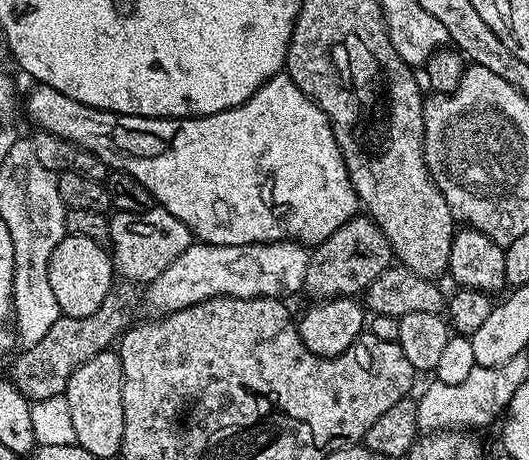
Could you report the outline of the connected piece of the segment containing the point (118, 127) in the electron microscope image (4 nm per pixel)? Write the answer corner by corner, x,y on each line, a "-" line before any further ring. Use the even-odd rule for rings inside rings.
279,73
268,80
263,87
256,89
248,101
236,105
232,109
224,109
220,113
211,115
200,115
197,119
149,119
139,115
118,115
115,111
105,111
99,107
86,107
80,101
72,101
72,97
64,97
51,87
41,85
33,88
35,91
30,96
25,96
24,107
30,114
30,119
35,124
35,128
47,131
50,135
64,137
84,149
88,149
100,161
104,161
107,168
116,171
127,171
148,193
152,193
155,204
163,207
172,217
184,221
184,225
189,229
191,236
197,242
211,243
212,245
252,245
253,243
274,243
278,239
289,239
295,243
303,245
317,245
323,243
340,225
344,225
349,219
359,214
360,204
358,194
354,191
352,181
348,177
348,169
344,165
344,157
340,153
340,145
336,145
336,137
332,133
332,125
328,117
314,103
309,95
305,95
300,88
285,73

